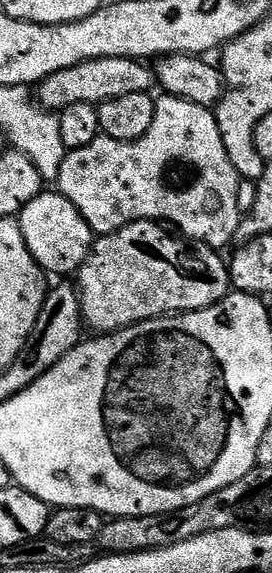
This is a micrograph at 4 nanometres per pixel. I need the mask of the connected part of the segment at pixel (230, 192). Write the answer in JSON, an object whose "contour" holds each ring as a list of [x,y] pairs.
{"contour":[[[163,95],[155,102],[153,127],[136,141],[118,141],[100,136],[89,147],[72,149],[61,163],[58,192],[63,194],[89,223],[92,234],[116,233],[121,227],[135,221],[163,222],[176,225],[184,238],[195,243],[210,245],[222,250],[222,245],[231,245],[241,220],[239,214],[239,172],[229,163],[221,131],[215,122],[214,112],[208,106],[198,105],[180,97]]]}

